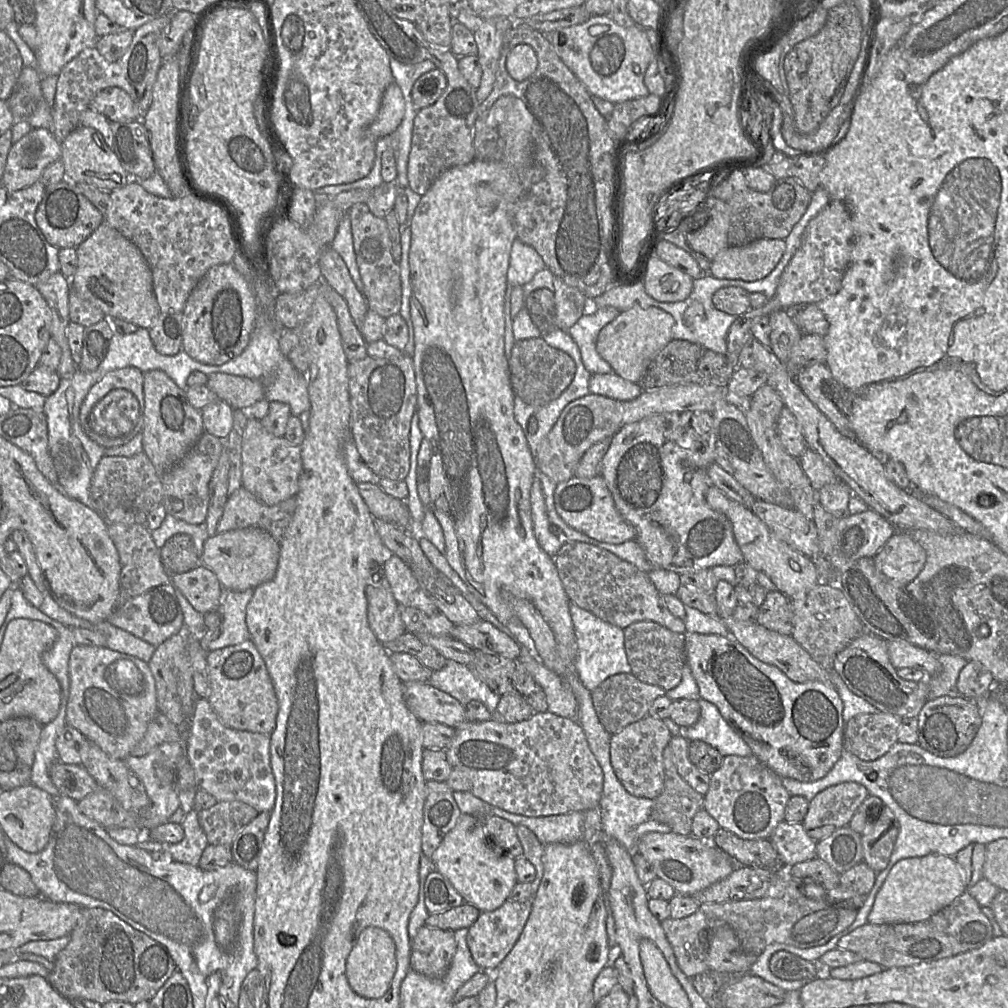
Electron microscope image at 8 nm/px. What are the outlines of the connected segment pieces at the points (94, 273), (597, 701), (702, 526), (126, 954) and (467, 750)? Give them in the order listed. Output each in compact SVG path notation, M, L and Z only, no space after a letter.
M106 221L78 247L77 269L70 279L78 295L99 308L105 317L121 319L149 329L160 314L156 301L151 270L140 250Z
M626 673L609 677L591 694L593 707L600 723L610 735L614 735L626 726L647 717L653 701L664 696L665 693L663 688L641 682L631 673Z
M706 411L655 414L638 422L624 426L612 437L611 445L602 460L600 476L603 477L607 488L611 493L617 511L636 529L635 540L638 541L643 548L647 560L651 563L654 569L673 571L681 576L683 574L713 568L719 565L734 566L743 561L742 552L734 538L731 521L725 514L712 509L706 502L706 493L708 489L712 487L712 483L707 474L707 468L714 463L714 458L715 442L713 434L713 416L710 412Z
M82 908L78 923L70 934L70 941L68 945L59 952L53 961L53 969L49 971L47 980L54 987L54 989L56 989L62 996L71 1001L80 1001L86 999L98 1002L101 1005L109 1001L122 1001L134 1005L142 1000L150 1001L168 980L168 978L172 976L175 970L176 965L173 959L171 958L167 949L159 942L153 940L143 932L134 929L111 911L105 910L103 908Z
M550 712L535 713L530 719L519 724L503 724L493 719L485 722L466 722L459 726L451 743L445 748L446 758L454 769L463 772L471 783L471 793L506 812L528 817L544 817L561 815L570 812L585 812L598 807L603 790L603 772L595 756L591 752L584 731L576 719L557 716Z

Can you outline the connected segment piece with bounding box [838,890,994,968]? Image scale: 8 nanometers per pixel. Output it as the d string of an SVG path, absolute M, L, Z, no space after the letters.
M966 890L950 905L926 920L914 923L861 925L842 937L838 948L853 951L861 955L864 960L876 962L884 968L892 968L956 956L981 947L993 937L989 919L982 912L977 900Z

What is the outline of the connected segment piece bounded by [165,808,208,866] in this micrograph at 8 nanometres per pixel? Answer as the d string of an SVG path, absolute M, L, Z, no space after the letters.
M194 808L187 812L181 826L184 831L183 839L179 843L166 845L165 851L172 861L198 866L208 843L198 821L198 812Z

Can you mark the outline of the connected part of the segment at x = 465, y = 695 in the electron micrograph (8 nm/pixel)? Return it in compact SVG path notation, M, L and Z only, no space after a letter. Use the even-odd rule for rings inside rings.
M447 660L446 665L440 670L432 671L427 682L457 699L464 707L473 700L481 702L492 715L501 697L468 666L452 660Z

